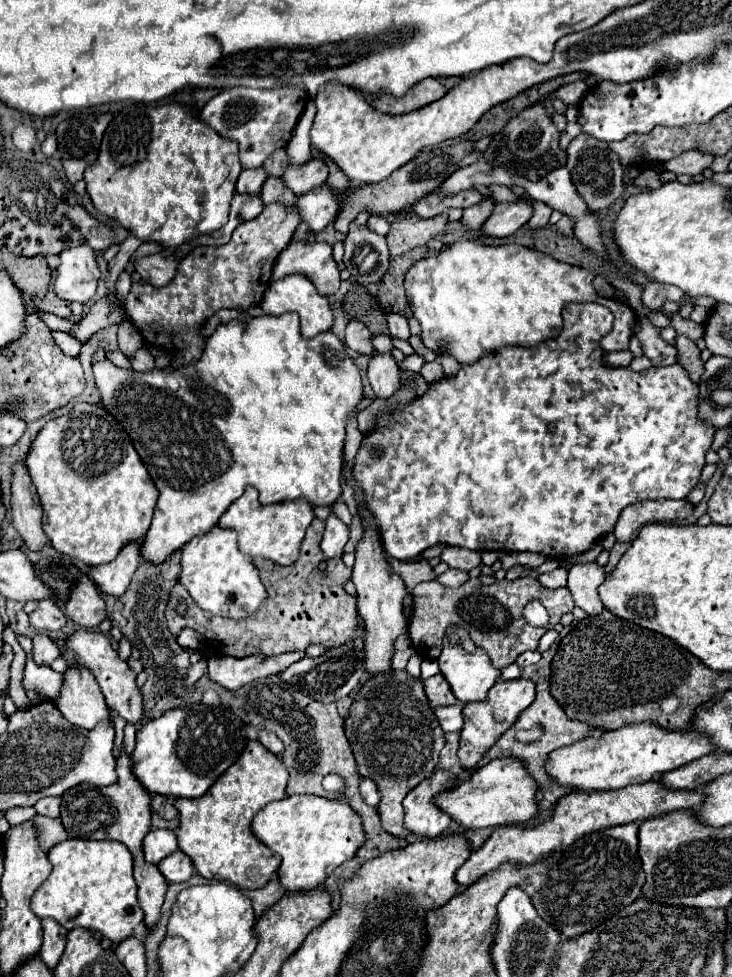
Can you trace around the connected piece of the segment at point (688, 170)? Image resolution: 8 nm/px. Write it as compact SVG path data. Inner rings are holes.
M683 152L681 156L665 162L665 170L671 170L673 174L687 174L687 176L695 176L701 174L705 168L709 168L709 164L713 162L713 156L705 156L699 152Z

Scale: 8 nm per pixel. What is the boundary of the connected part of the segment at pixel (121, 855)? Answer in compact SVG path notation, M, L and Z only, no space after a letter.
M67 838L49 850L49 860L53 864L53 870L49 878L41 884L41 888L37 888L37 892L31 896L31 910L37 914L37 918L53 918L67 930L79 926L91 928L95 932L101 932L111 942L121 942L129 938L135 926L143 922L143 910L135 896L137 882L133 878L133 858L123 844Z

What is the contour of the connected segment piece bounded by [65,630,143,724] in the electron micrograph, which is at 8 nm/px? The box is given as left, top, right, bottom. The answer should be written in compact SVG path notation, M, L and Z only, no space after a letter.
M77 630L73 636L67 638L65 646L73 648L73 652L77 654L77 662L87 666L93 672L93 676L97 678L99 688L105 696L105 704L109 706L109 712L115 712L129 724L137 724L143 718L143 696L141 696L141 688L135 682L137 674L129 668L129 664L125 660L121 660L117 656L109 638L105 634L93 632L93 630Z

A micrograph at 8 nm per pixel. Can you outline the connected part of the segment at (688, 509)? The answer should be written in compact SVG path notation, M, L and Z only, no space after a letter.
M645 500L631 504L623 510L617 526L615 538L619 542L629 542L635 532L651 522L675 522L689 518L693 514L693 504L689 500Z

